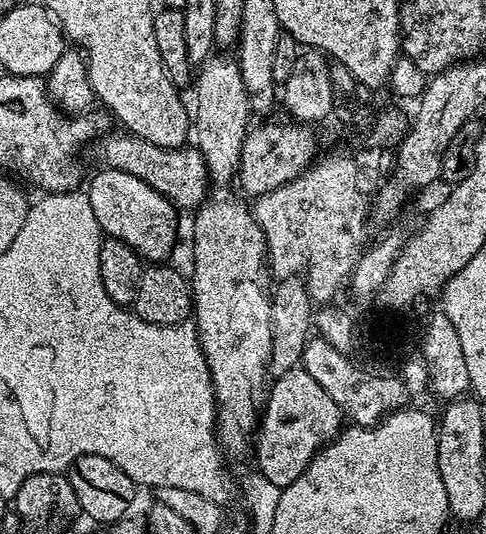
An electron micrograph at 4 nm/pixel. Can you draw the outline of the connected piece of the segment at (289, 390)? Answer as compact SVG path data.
M300 365L288 369L288 373L273 380L256 428L256 471L257 474L268 477L272 485L287 487L306 468L308 455L298 450L303 447L304 450L313 452L314 444L320 439L320 401L322 402L322 394L319 386Z

